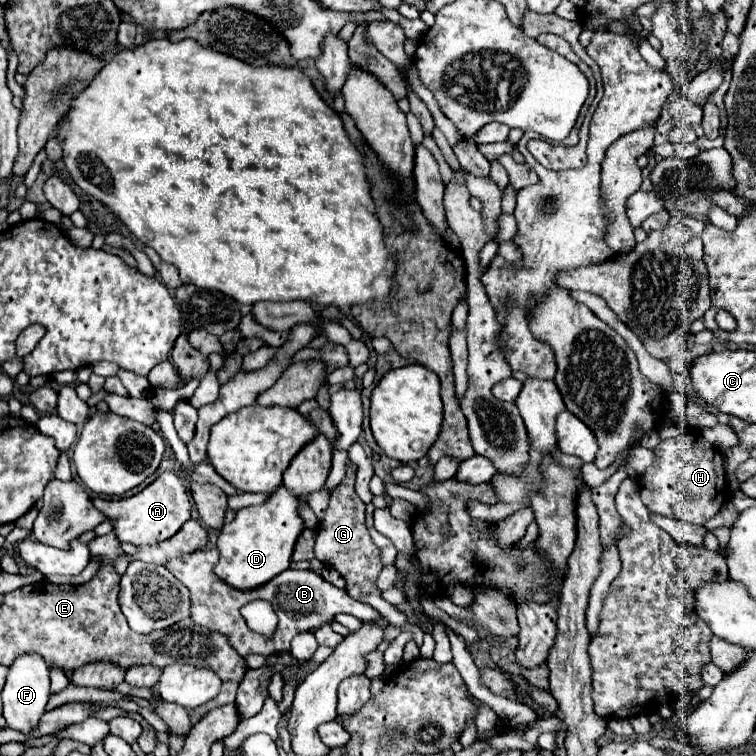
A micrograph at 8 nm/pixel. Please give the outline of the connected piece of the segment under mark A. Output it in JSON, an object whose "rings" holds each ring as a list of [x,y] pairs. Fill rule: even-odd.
{"rings":[[[163,472],[153,484],[135,496],[121,500],[103,500],[97,496],[93,498],[93,504],[107,516],[107,520],[113,522],[113,530],[119,542],[131,544],[157,544],[161,540],[167,540],[191,518],[189,496],[183,482],[173,472]]]}

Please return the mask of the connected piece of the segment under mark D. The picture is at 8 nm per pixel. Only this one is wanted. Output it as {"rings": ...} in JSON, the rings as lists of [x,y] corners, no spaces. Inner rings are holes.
{"rings":[[[283,484],[271,492],[271,496],[259,506],[247,506],[237,512],[231,524],[225,524],[217,548],[221,552],[221,560],[215,568],[215,574],[233,584],[233,588],[249,590],[257,588],[283,570],[291,566],[291,554],[297,538],[305,528],[305,520],[299,514],[301,504],[307,504],[303,496],[295,496]]]}

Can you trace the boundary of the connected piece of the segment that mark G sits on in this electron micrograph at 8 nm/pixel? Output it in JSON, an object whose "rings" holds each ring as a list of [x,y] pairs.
{"rings":[[[349,464],[347,476],[343,482],[333,490],[329,508],[325,512],[323,522],[317,526],[317,540],[315,540],[315,558],[321,560],[323,564],[339,570],[345,580],[347,580],[347,592],[363,602],[373,606],[381,618],[389,620],[389,624],[394,626],[404,626],[409,622],[408,616],[400,612],[391,602],[387,602],[377,588],[377,576],[383,570],[383,560],[381,560],[381,550],[373,544],[369,530],[365,526],[365,502],[355,494],[353,488],[355,482],[355,466]]]}

